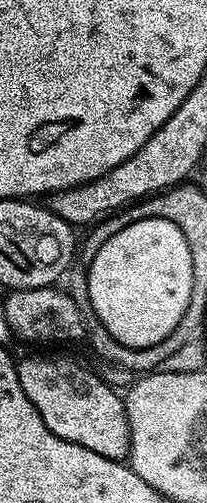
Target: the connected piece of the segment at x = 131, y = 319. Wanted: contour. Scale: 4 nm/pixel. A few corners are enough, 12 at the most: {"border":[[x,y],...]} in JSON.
{"border":[[170,220],[127,225],[87,270],[115,341],[163,341],[191,301]]}

